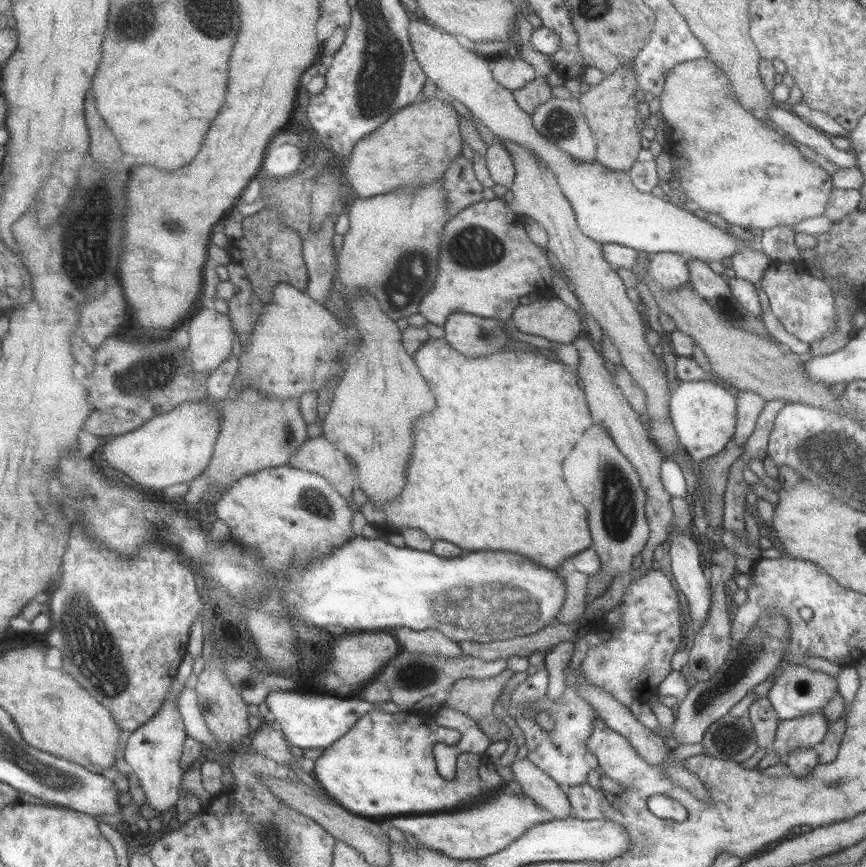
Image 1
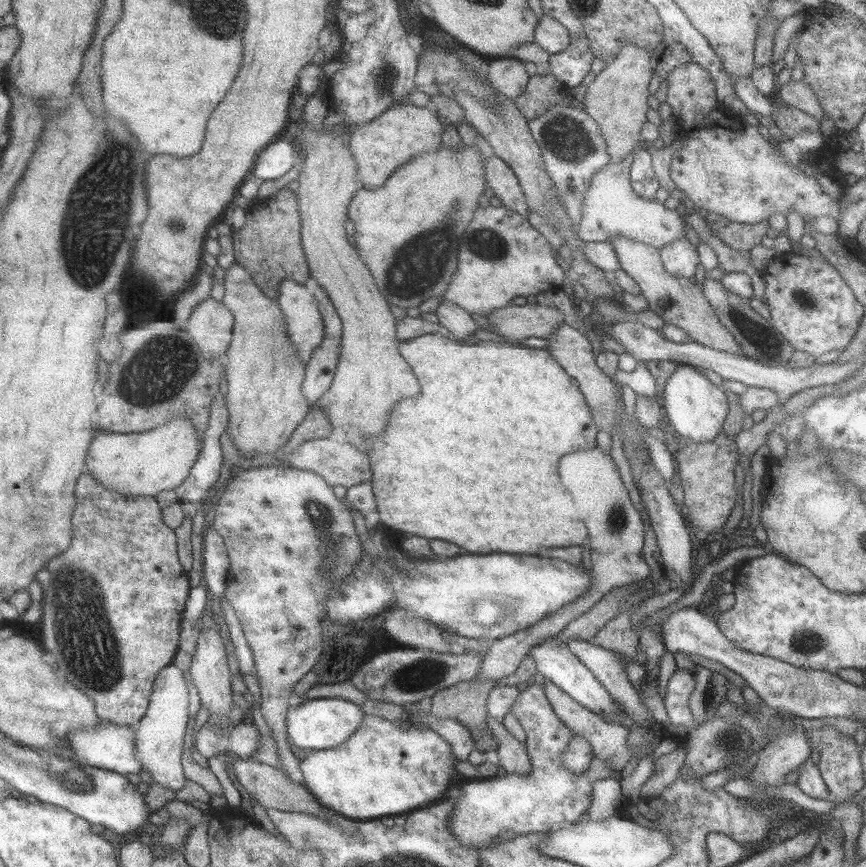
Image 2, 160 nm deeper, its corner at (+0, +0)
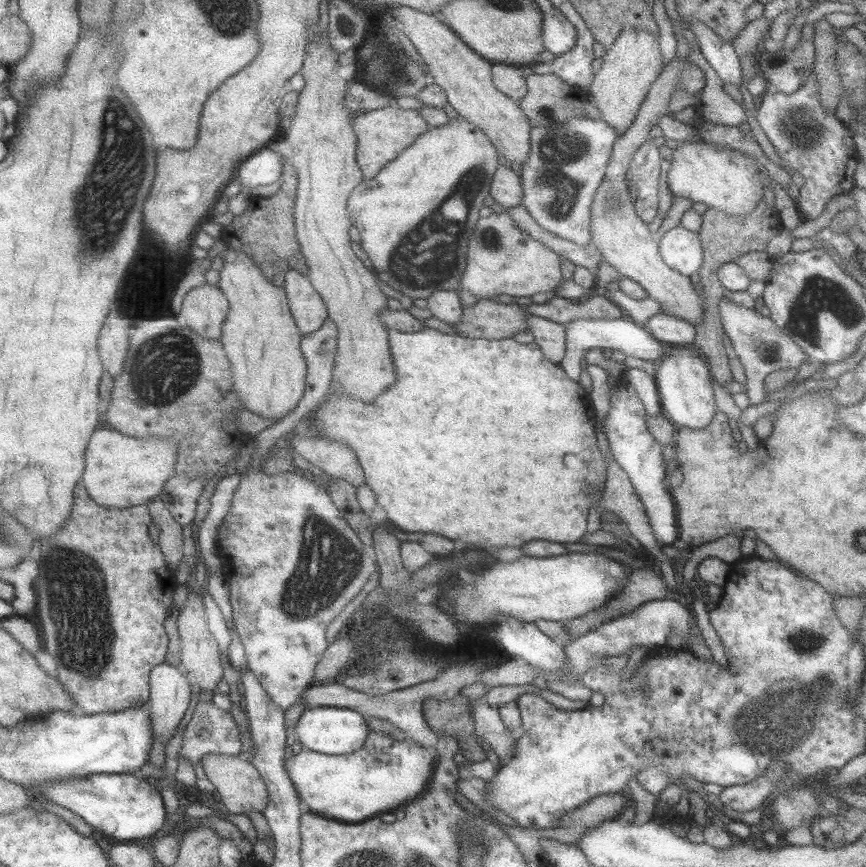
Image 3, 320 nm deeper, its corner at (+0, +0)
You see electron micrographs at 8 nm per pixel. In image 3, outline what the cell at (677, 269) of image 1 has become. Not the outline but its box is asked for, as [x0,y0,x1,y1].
[657,224,703,277]

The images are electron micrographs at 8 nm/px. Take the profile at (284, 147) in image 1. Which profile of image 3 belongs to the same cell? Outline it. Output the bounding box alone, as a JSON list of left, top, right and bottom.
[233,147,283,192]

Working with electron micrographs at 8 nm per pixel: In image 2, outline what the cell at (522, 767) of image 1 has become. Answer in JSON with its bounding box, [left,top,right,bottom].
[485,715,531,774]

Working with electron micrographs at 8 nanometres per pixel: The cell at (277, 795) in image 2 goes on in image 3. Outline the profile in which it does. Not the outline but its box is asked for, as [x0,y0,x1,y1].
[200,754,266,814]

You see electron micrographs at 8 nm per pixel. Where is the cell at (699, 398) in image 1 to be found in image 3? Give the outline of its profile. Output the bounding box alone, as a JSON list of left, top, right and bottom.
[654,344,717,430]

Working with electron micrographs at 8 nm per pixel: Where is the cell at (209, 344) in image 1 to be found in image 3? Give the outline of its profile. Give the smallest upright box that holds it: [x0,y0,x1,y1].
[181,283,228,339]

